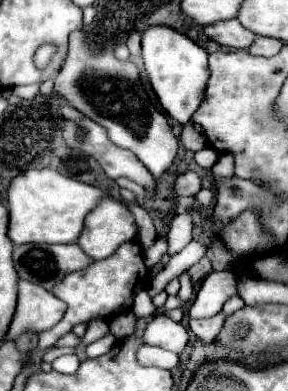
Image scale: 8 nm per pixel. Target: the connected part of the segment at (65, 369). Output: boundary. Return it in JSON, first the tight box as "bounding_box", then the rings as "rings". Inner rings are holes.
{"bounding_box":[53,355,79,373],"rings":[[[61,355],[53,361],[53,369],[59,373],[75,373],[79,369],[79,359],[77,355]]]}

